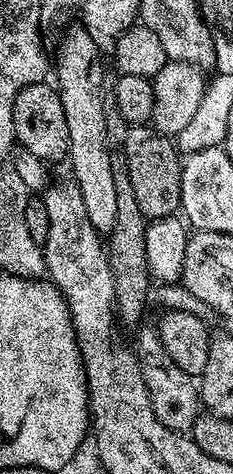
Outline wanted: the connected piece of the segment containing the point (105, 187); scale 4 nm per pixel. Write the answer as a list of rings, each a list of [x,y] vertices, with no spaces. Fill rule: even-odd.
[[[76,24],[62,38],[58,46],[58,63],[53,63],[52,70],[58,73],[56,89],[59,94],[60,104],[63,105],[64,120],[68,126],[68,165],[69,173],[74,183],[80,188],[80,200],[84,200],[84,212],[88,212],[88,220],[92,222],[92,228],[99,235],[109,235],[112,224],[116,222],[116,183],[112,177],[112,156],[110,155],[110,137],[108,136],[108,124],[106,112],[108,109],[108,94],[102,91],[102,85],[106,82],[106,74],[102,71],[102,58],[98,55],[99,43],[94,42],[92,36],[82,24]]]

